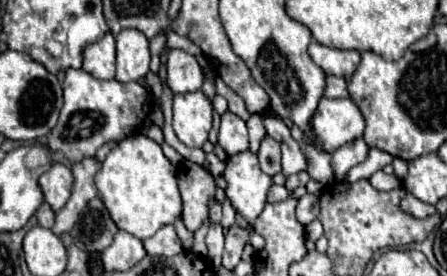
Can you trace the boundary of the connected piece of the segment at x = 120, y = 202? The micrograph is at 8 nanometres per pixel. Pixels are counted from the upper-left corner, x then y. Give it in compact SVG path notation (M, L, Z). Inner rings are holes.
M130 135L108 153L96 173L96 187L118 229L138 239L152 237L160 227L174 223L174 219L182 213L174 167L164 157L160 145L146 135Z

